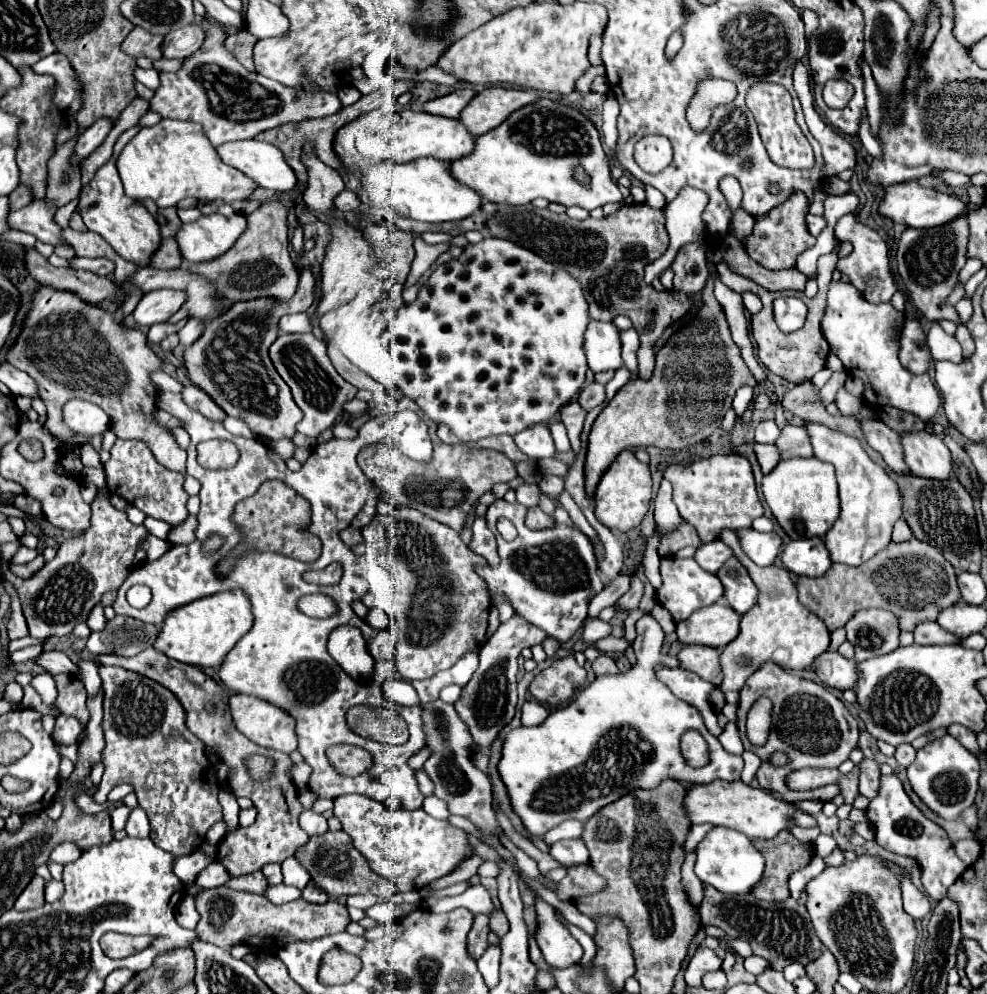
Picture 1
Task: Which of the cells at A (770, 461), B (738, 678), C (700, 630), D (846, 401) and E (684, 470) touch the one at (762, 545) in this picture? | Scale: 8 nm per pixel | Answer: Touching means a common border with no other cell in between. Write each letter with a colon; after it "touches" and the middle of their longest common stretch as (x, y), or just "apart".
A: apart
B: touches (747, 555)
C: apart
D: apart
E: touches (742, 528)

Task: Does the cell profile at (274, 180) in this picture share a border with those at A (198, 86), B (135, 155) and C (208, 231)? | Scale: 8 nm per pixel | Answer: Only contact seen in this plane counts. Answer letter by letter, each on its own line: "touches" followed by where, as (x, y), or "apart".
A: touches (234, 140)
B: touches (234, 167)
C: apart

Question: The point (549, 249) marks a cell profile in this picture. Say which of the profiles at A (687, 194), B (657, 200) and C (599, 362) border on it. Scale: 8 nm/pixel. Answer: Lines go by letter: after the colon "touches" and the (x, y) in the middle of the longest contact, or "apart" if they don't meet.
A: touches (662, 253)
B: touches (653, 207)
C: touches (601, 320)

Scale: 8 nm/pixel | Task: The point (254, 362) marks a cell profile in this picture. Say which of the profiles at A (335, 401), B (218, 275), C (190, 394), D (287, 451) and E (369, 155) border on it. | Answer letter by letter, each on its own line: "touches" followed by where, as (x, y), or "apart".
A: touches (285, 383)
B: touches (272, 297)
C: touches (209, 397)
D: touches (280, 439)
E: apart

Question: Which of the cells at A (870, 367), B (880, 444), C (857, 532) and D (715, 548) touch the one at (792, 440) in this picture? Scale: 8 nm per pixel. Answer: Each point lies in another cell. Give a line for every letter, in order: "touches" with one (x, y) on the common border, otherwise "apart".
A: apart
B: apart
C: touches (809, 438)
D: apart

